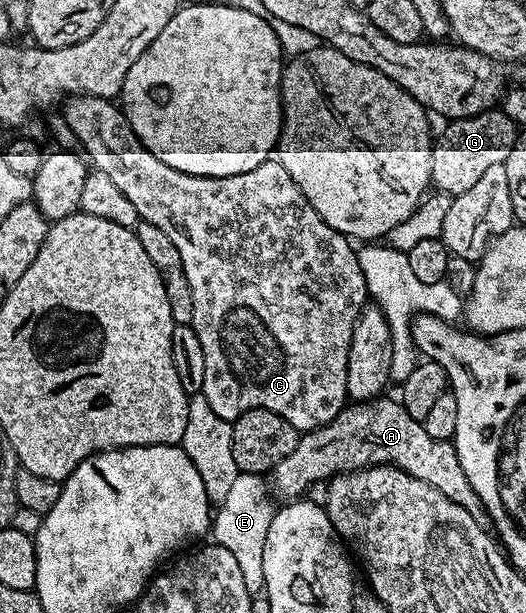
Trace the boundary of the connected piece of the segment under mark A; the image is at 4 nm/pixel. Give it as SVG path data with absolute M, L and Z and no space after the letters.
M387 396L348 404L338 416L329 420L329 424L306 431L297 448L293 448L293 452L289 452L289 456L270 471L269 482L274 493L276 490L281 497L287 498L283 500L295 500L306 495L307 489L318 481L327 482L336 474L365 470L369 466L395 466L429 484L429 488L437 488L437 492L441 492L441 496L449 496L453 504L461 504L477 524L488 525L487 510L477 492L473 492L473 484L469 484L469 476L465 476L461 460L457 460L454 441L433 440L433 436L425 432L422 422L413 420L413 416L405 412L402 401L395 399L394 402Z

